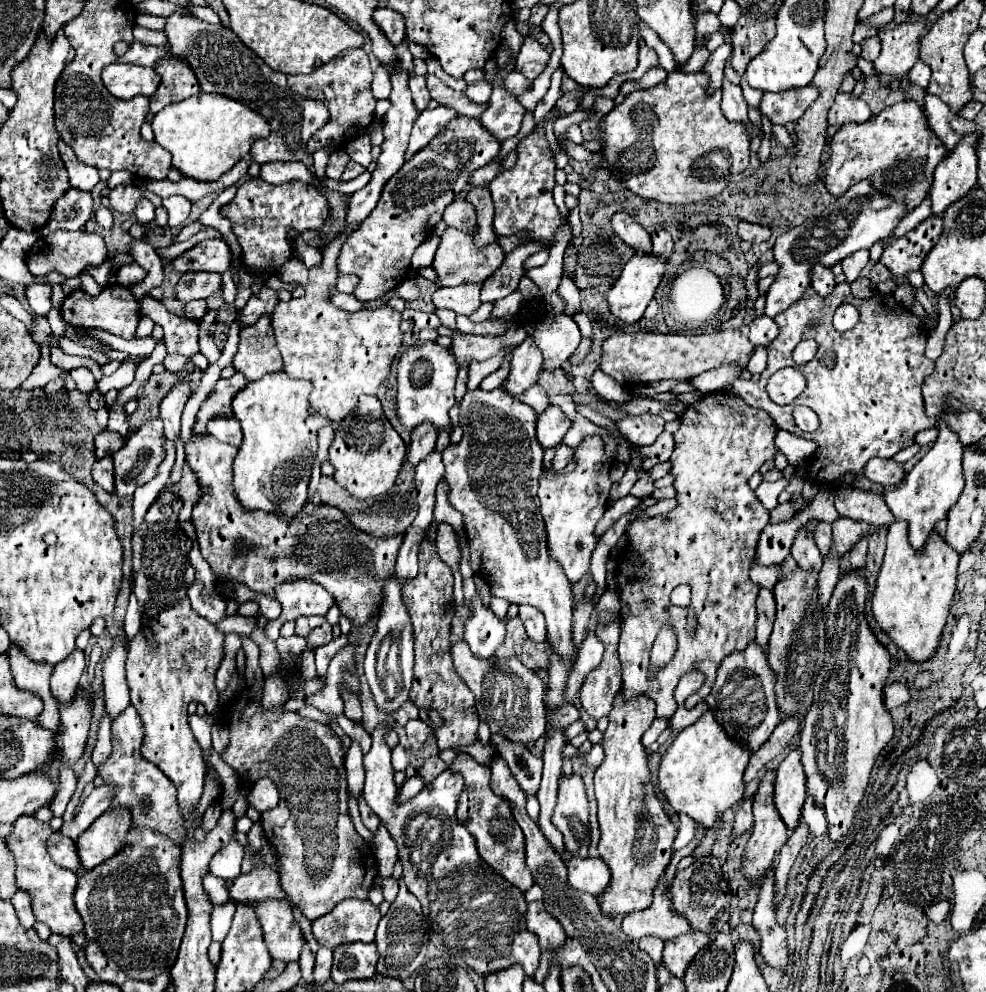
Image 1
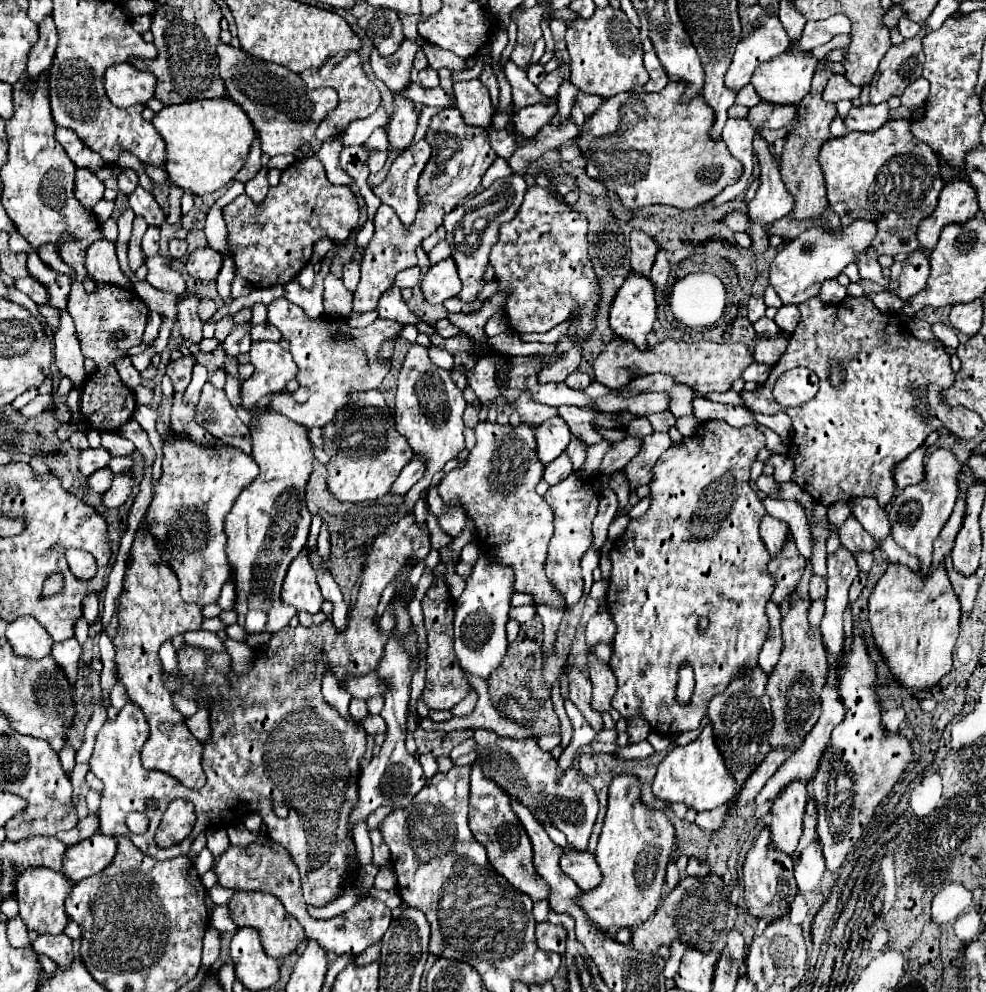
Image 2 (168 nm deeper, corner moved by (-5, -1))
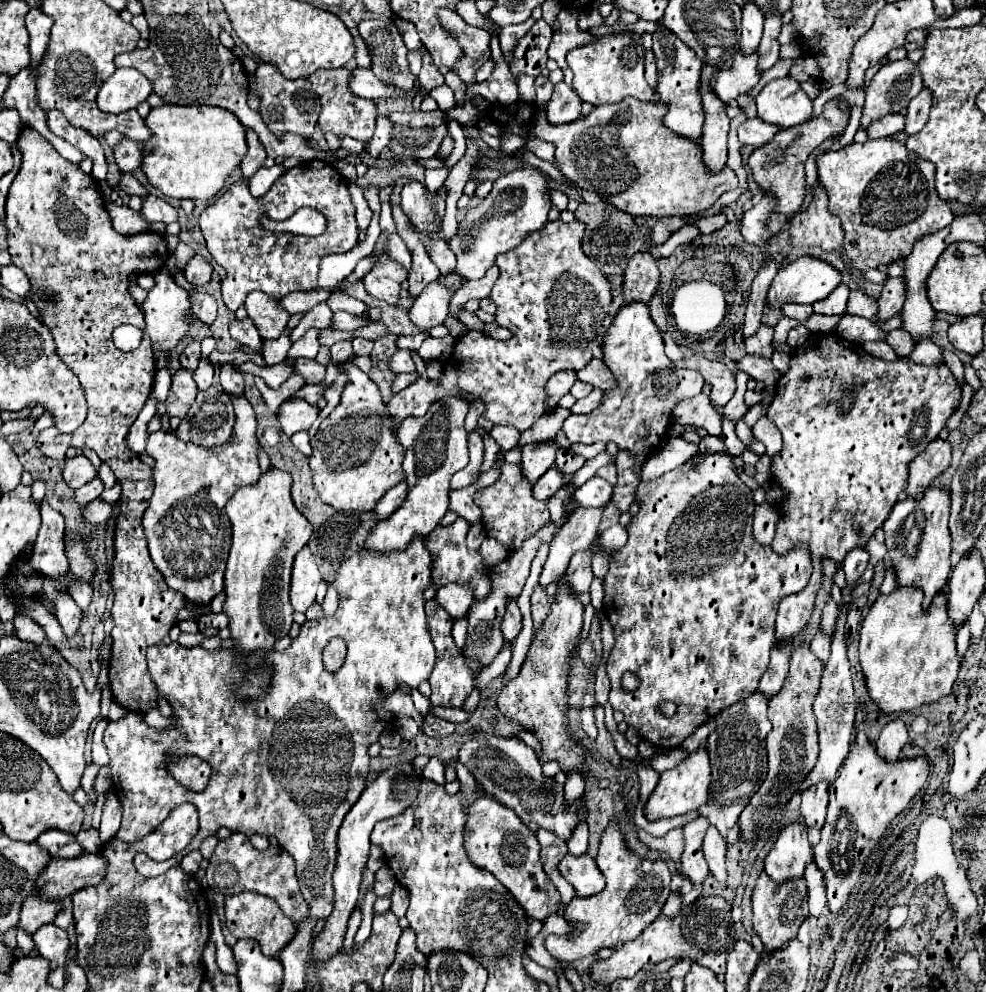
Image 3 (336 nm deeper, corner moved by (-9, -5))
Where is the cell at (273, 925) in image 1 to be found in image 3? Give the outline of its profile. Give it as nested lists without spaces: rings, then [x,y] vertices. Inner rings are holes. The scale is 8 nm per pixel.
[[[245,891],[245,893],[239,893],[239,895],[233,895],[233,897],[225,899],[225,919],[227,919],[225,923],[227,923],[229,931],[235,937],[239,937],[239,939],[257,939],[259,945],[261,945],[263,955],[269,955],[269,957],[277,957],[281,953],[281,949],[297,933],[297,927],[293,925],[293,921],[289,921],[285,917],[285,913],[281,913],[281,907],[271,897],[251,893],[251,891]]]

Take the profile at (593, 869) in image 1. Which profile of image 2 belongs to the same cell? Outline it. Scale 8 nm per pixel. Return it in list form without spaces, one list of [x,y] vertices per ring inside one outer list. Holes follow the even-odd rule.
[[[569,849],[569,851],[563,853],[559,865],[561,865],[563,873],[567,873],[579,885],[581,891],[595,889],[603,879],[603,875],[599,871],[599,865],[589,851]]]

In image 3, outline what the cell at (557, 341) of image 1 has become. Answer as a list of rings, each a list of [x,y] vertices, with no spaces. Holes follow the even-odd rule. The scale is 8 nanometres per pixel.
[[[561,371],[555,373],[549,381],[547,381],[547,397],[551,397],[549,401],[549,409],[557,407],[557,401],[569,393],[569,389],[573,387],[573,383],[577,381],[577,373],[575,371]]]

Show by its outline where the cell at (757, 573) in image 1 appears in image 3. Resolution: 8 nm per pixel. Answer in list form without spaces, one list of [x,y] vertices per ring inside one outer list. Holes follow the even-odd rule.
[[[833,333],[813,335],[791,353],[791,369],[779,377],[773,401],[767,409],[767,417],[783,433],[783,451],[773,461],[773,479],[787,491],[775,505],[779,523],[771,549],[777,555],[785,555],[799,543],[807,545],[813,561],[813,575],[803,591],[785,597],[779,603],[777,641],[789,641],[789,637],[795,637],[807,625],[821,585],[821,559],[831,557],[841,563],[853,547],[861,547],[873,531],[883,525],[897,503],[899,493],[907,485],[909,463],[937,439],[959,401],[959,383],[945,363],[925,367],[913,363],[909,357],[885,361]]]

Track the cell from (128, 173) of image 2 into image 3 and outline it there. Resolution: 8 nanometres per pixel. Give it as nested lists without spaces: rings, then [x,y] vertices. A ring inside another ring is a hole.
[[[123,139],[123,143],[115,149],[115,163],[119,165],[121,173],[131,175],[135,169],[141,167],[141,161],[143,161],[143,153],[135,141]]]

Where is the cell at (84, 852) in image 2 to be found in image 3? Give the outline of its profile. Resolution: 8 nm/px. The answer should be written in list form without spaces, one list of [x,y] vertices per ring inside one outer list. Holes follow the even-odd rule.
[[[83,853],[73,859],[51,859],[45,873],[41,873],[37,887],[47,899],[59,901],[87,885],[101,883],[105,871],[107,859],[101,853]]]

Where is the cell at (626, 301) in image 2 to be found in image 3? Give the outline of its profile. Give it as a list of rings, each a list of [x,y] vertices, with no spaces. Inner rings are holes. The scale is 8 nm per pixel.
[[[631,301],[619,309],[603,339],[603,359],[617,379],[617,389],[605,391],[605,399],[595,411],[579,417],[569,415],[563,431],[573,443],[615,441],[619,449],[651,455],[667,437],[673,405],[681,399],[695,397],[705,381],[697,371],[671,369],[673,365],[663,351],[661,331],[651,319],[649,305],[643,301]]]

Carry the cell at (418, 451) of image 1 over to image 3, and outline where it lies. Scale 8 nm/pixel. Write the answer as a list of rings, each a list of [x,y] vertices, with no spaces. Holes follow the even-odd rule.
[[[397,483],[393,489],[389,489],[375,507],[375,513],[379,515],[379,519],[387,519],[401,505],[401,501],[405,501],[407,491],[409,491],[407,483]]]

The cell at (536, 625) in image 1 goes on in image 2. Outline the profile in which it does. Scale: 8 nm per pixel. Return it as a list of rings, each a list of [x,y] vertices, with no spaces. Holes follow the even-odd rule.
[[[523,605],[523,607],[513,607],[509,617],[515,619],[519,625],[525,625],[527,621],[531,621],[535,615],[535,607],[533,605]]]

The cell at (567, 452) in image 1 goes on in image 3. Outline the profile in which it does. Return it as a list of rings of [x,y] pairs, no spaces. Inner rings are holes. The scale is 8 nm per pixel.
[[[549,469],[545,475],[539,477],[539,481],[533,485],[533,497],[547,501],[553,493],[557,493],[565,485],[565,475],[559,469]]]

